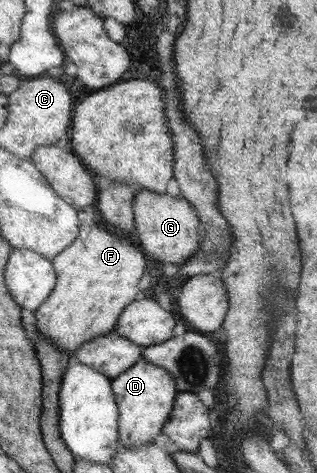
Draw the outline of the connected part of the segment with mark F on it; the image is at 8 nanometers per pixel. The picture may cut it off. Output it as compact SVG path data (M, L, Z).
M95 220L92 225L86 223L88 221L79 224L78 237L51 261L56 272L56 285L46 301L34 311L38 331L42 332L52 344L56 344L56 348L68 352L70 357L76 356L76 351L82 343L113 331L124 308L136 299L136 294L140 291L138 282L144 275L148 261L139 244L134 244L122 235L111 232L104 222L98 223Z

